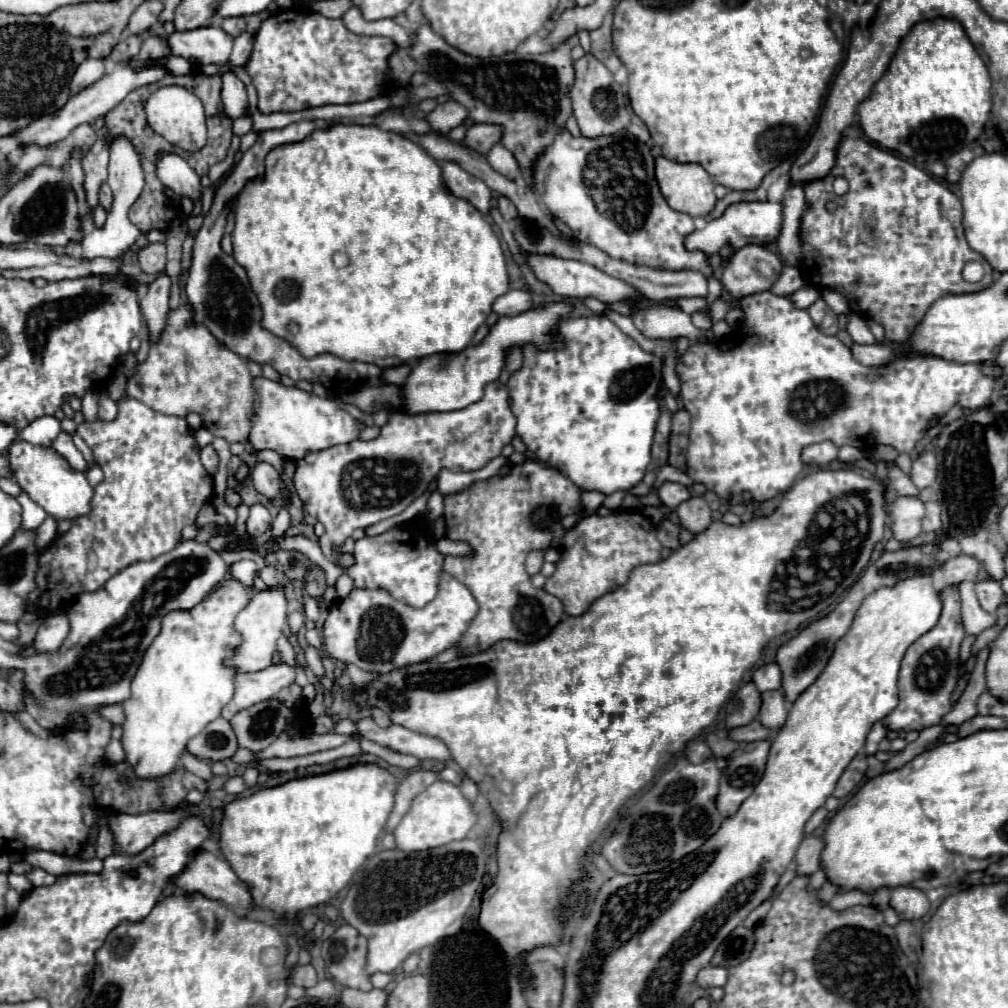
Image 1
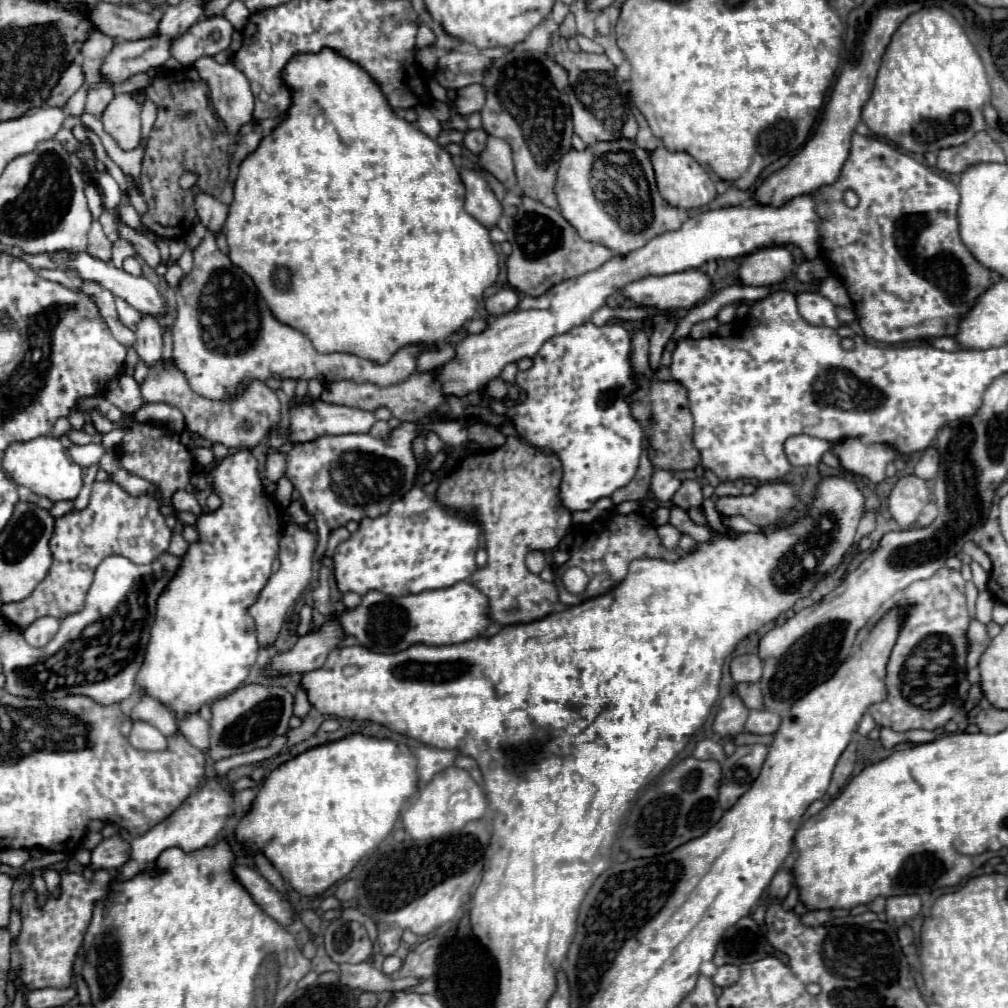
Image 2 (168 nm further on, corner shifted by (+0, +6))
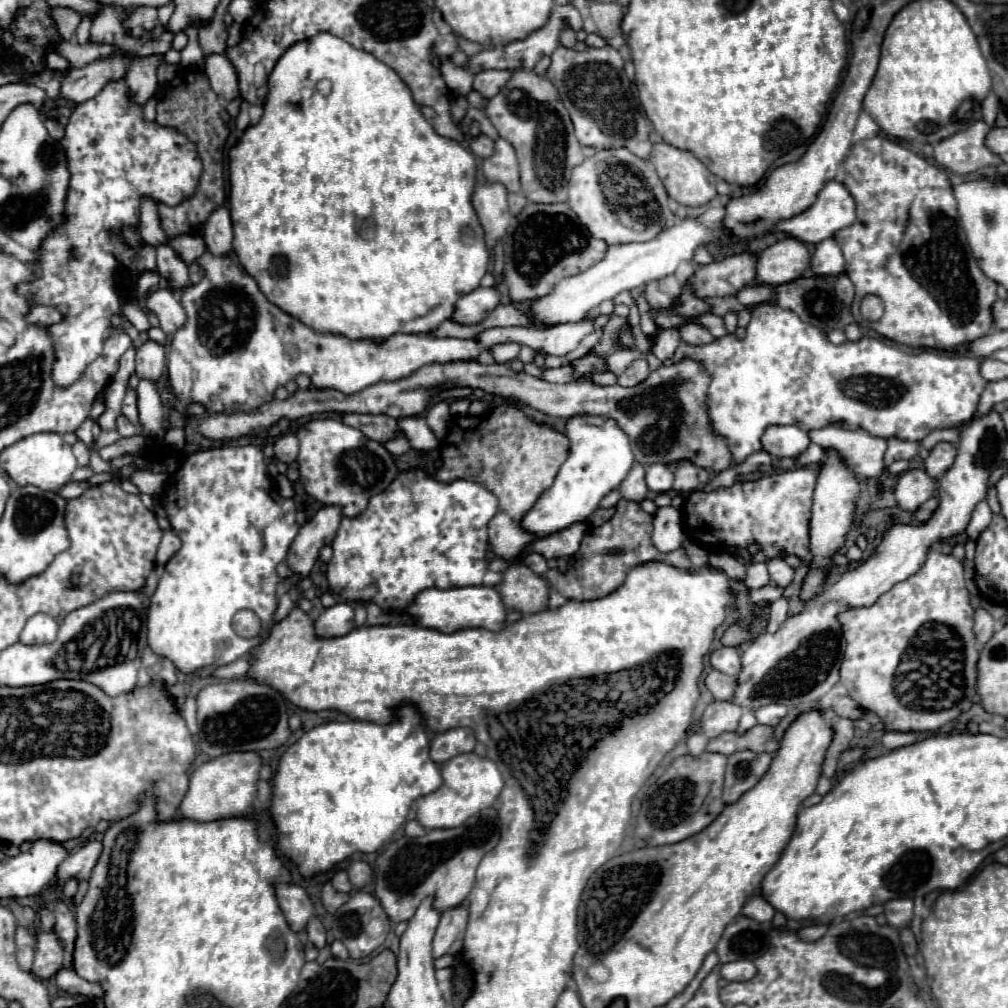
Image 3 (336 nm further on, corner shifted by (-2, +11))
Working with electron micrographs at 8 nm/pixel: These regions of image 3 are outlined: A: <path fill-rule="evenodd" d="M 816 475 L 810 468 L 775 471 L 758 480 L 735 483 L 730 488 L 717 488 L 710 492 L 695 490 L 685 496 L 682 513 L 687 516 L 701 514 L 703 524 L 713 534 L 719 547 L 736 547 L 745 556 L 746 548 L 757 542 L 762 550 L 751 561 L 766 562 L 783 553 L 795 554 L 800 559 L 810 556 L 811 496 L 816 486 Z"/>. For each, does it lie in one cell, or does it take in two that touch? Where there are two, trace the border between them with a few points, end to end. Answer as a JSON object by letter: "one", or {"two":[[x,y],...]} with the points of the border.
{"A":"one"}

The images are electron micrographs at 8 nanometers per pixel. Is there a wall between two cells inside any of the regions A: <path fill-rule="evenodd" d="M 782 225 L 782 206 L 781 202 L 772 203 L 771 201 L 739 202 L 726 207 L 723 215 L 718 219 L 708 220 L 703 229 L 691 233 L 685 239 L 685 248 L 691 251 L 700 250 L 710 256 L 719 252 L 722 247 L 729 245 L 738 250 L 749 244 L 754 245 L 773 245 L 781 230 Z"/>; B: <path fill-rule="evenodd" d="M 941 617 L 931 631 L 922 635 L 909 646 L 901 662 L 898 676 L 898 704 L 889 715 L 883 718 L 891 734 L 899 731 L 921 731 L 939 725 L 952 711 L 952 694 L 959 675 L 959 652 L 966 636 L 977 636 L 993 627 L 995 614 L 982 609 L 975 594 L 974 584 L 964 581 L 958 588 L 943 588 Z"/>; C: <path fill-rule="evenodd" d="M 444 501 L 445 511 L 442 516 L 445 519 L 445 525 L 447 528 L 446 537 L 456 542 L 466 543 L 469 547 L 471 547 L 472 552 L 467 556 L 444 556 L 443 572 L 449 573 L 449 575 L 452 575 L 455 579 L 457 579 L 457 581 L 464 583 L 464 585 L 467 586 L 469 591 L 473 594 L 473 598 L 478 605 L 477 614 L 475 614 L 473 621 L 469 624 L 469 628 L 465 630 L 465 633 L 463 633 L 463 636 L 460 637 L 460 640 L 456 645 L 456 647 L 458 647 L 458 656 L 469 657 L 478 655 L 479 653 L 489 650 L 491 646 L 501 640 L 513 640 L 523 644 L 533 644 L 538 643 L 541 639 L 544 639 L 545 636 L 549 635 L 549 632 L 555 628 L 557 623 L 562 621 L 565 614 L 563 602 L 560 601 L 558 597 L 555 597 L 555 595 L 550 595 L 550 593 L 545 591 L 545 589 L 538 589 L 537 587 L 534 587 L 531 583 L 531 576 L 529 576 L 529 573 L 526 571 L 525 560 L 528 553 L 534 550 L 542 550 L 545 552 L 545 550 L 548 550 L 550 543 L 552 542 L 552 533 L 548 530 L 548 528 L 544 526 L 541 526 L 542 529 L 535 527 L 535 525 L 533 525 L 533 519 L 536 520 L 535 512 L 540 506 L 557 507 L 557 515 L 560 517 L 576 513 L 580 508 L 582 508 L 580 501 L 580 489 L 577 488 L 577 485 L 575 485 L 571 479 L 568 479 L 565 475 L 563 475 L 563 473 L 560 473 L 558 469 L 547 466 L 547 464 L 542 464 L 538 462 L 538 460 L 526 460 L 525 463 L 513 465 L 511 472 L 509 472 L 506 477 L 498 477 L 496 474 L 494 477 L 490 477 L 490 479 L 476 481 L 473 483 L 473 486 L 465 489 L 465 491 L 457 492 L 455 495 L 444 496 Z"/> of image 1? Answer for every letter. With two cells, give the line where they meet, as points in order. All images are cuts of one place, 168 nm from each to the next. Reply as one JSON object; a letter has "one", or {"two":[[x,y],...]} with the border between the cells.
{"A":"one","B":{"two":[[958,588],[961,604],[961,621],[966,635]]},"C":"one"}

